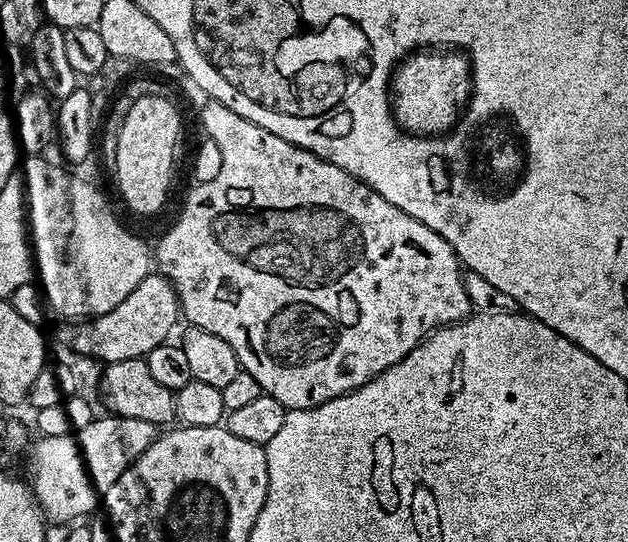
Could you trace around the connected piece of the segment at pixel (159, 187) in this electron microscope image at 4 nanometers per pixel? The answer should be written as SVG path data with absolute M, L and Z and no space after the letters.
M140 96L132 104L124 124L120 124L116 156L112 163L114 174L118 177L118 190L122 198L138 214L154 214L166 202L166 193L170 190L170 173L174 170L174 149L178 146L178 133L182 130L182 118L173 106L173 101L164 96Z

